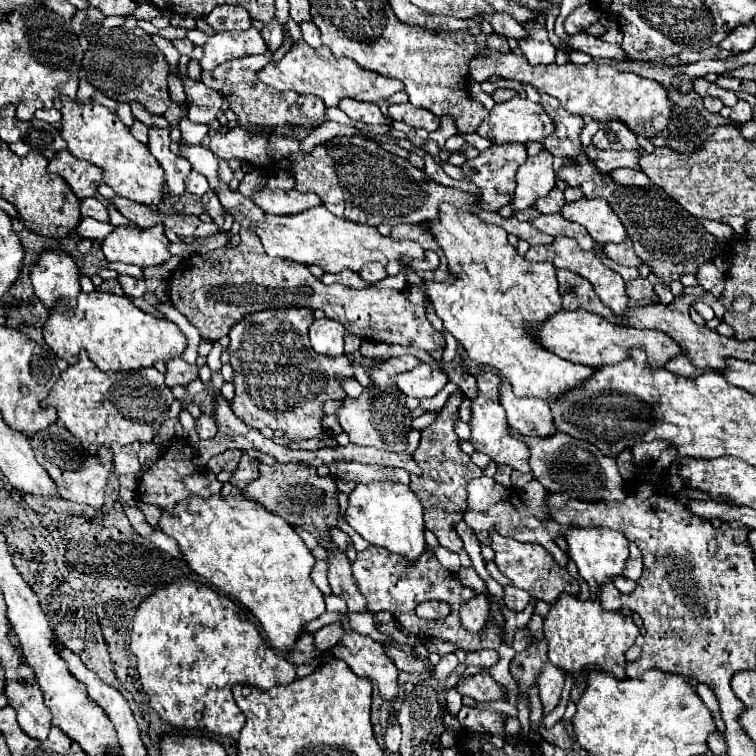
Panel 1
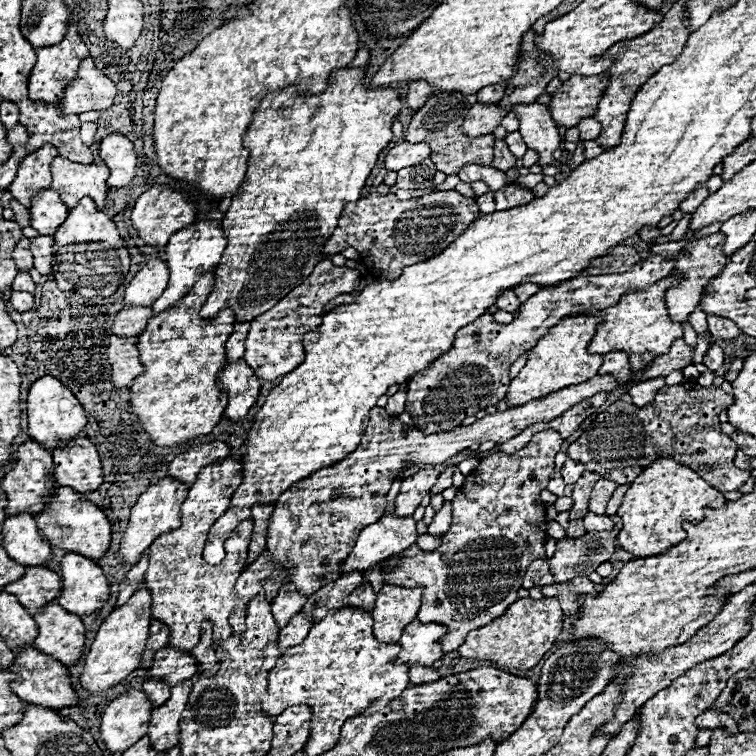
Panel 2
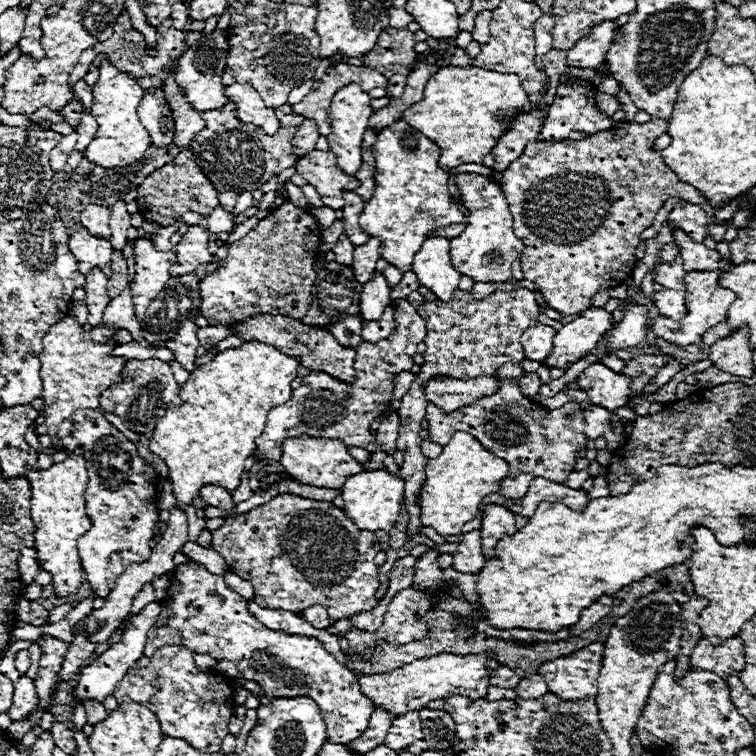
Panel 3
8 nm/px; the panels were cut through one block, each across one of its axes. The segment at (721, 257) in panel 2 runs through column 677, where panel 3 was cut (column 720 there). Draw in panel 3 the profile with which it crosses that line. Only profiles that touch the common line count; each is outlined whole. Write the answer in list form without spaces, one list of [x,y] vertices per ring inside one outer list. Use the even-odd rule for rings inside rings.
[[[720,260],[720,268],[714,270],[714,272],[688,272],[684,276],[684,284],[686,284],[684,304],[686,304],[688,314],[682,320],[666,320],[664,316],[654,318],[650,322],[650,330],[654,332],[654,336],[664,338],[666,342],[684,348],[684,346],[690,346],[690,344],[698,344],[700,338],[704,336],[704,332],[708,332],[714,324],[722,322],[726,318],[730,304],[734,302],[734,292],[730,292],[728,288],[722,288],[718,284],[718,276],[726,268],[730,268],[730,264],[726,260]]]

